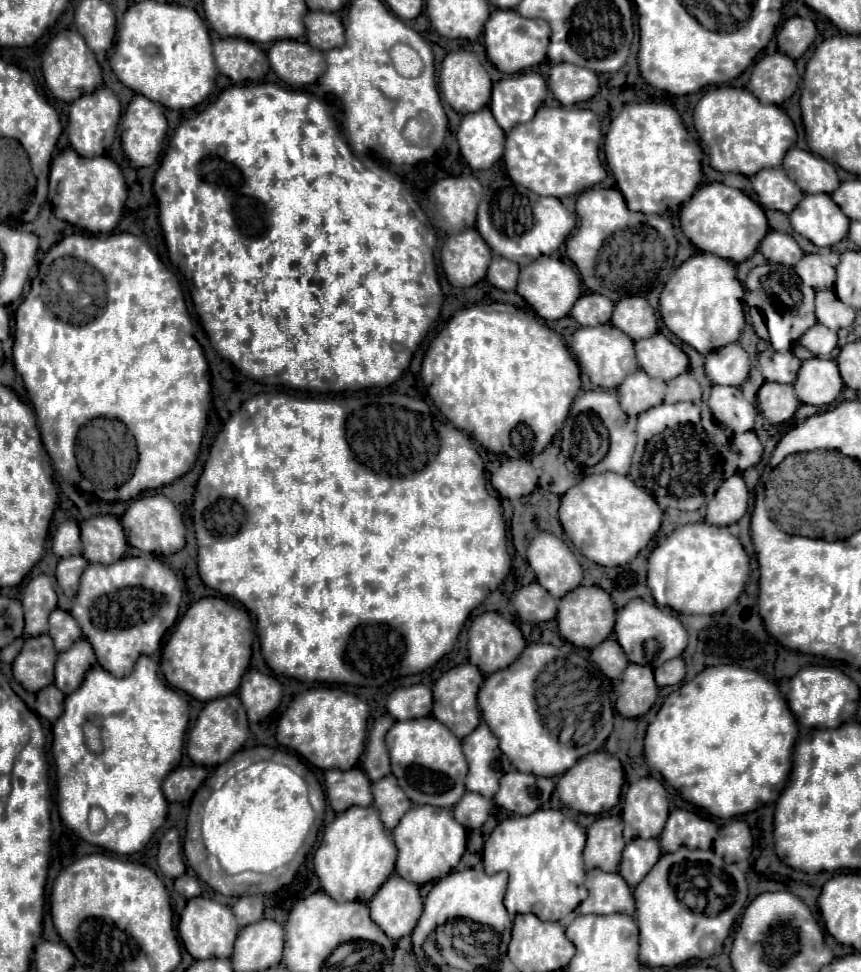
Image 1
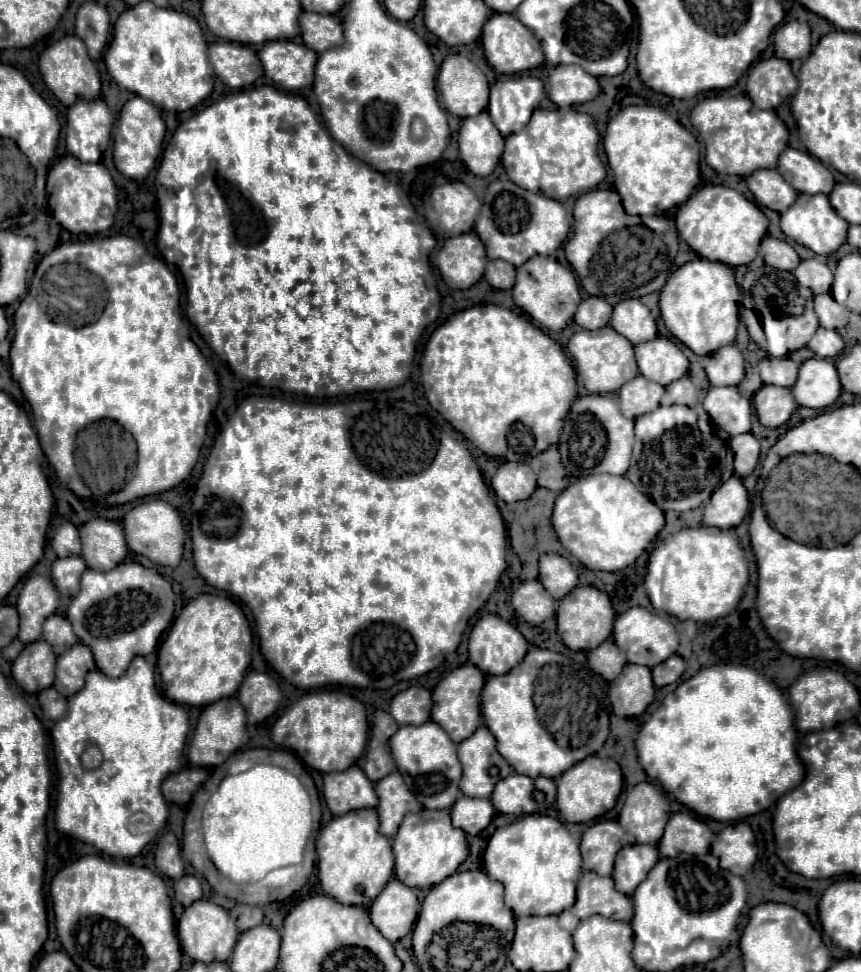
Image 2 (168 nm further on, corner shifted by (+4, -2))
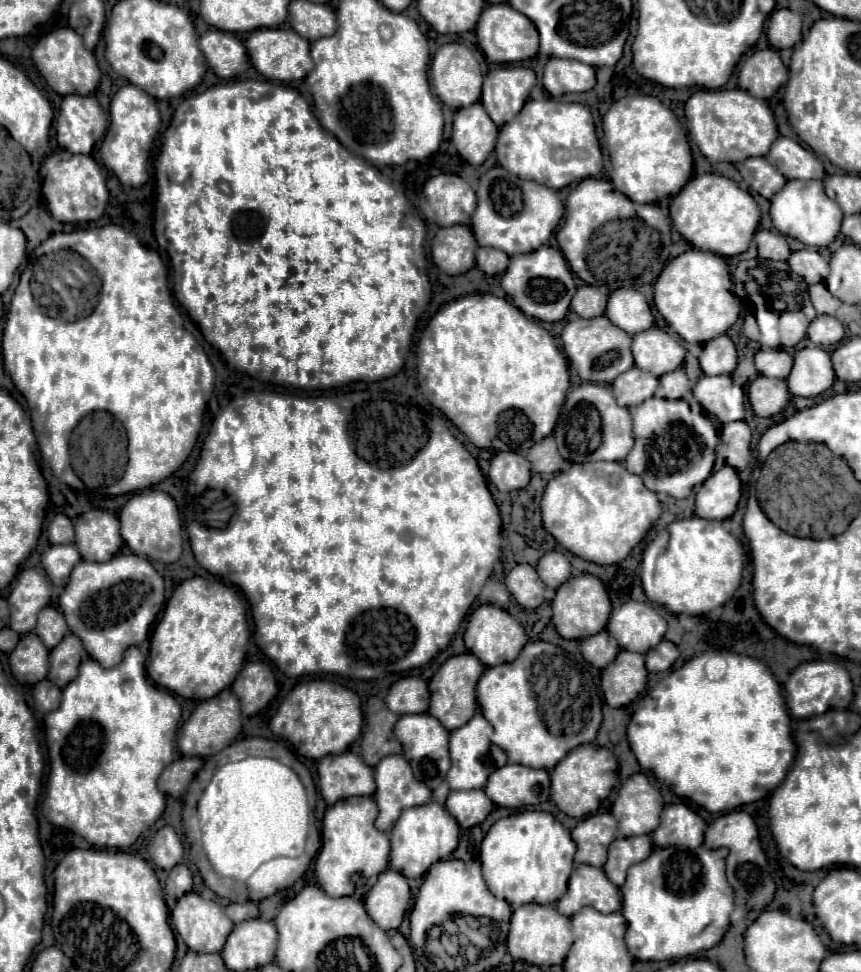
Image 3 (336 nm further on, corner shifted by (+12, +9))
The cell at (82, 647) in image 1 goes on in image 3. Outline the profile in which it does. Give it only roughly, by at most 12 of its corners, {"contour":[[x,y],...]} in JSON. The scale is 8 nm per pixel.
{"contour":[[68,633],[50,651],[48,679],[60,689],[76,679],[86,653]]}

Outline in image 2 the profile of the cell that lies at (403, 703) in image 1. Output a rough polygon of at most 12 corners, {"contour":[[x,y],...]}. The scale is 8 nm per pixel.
{"contour":[[412,686],[396,694],[390,714],[400,726],[430,720],[430,690]]}

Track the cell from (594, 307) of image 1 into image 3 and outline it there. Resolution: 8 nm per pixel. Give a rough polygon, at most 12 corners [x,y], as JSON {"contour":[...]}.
{"contour":[[578,287],[570,309],[584,319],[604,313],[608,291]]}

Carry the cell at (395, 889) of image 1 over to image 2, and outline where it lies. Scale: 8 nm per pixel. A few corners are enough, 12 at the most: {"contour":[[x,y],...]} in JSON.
{"contour":[[392,878],[370,918],[386,940],[412,930],[420,904],[414,890]]}

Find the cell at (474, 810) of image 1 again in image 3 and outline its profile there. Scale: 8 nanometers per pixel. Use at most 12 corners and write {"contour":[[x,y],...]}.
{"contour":[[482,789],[450,791],[446,809],[468,829],[486,819],[494,803]]}

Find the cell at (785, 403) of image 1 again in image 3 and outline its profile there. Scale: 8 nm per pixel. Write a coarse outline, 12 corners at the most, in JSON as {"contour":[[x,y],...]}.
{"contour":[[758,375],[748,387],[756,415],[772,417],[786,407],[784,379]]}

